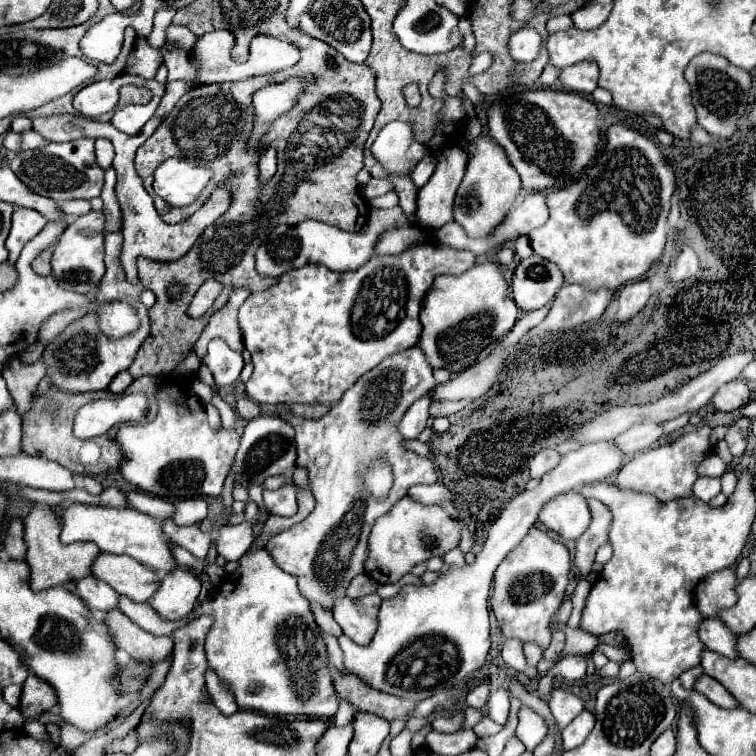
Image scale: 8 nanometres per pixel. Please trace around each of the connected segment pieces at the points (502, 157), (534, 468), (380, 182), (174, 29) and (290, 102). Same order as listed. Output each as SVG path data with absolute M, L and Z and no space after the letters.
M481 133L469 145L469 163L455 195L453 217L471 237L485 237L487 233L491 233L491 229L495 229L495 225L499 225L499 221L503 221L503 217L515 203L519 191L521 179L511 165L507 153L503 153L499 143L495 143L489 135Z
M541 449L529 463L531 477L541 479L545 473L549 473L559 463L559 459L561 459L561 455L555 449Z
M371 179L371 181L363 187L363 195L365 195L367 201L371 201L371 199L375 199L375 197L385 195L385 193L391 191L391 189L393 189L393 185L391 185L389 181L385 181L385 179Z
M171 23L165 29L165 37L167 37L167 43L169 45L175 45L175 47L179 47L183 51L189 51L195 45L195 41L197 41L197 37L187 27L175 25L175 23Z
M289 79L285 83L273 83L265 89L259 89L253 97L253 105L255 105L255 131L251 135L251 145L257 147L259 145L259 137L267 131L267 125L279 117L281 113L285 113L287 109L291 109L295 105L295 99L303 93L307 81L301 79Z

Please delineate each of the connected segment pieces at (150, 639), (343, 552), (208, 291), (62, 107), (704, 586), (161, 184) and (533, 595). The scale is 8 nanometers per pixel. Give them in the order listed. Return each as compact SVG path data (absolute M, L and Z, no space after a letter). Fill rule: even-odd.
M111 609L105 613L105 625L109 627L109 635L117 649L127 651L135 661L163 661L171 649L171 637L155 637L135 625L125 613L119 609Z
M411 347L411 349L405 349L405 351L385 357L375 369L365 373L351 389L347 389L347 393L331 409L331 413L323 415L317 421L291 417L287 413L287 405L283 405L283 403L277 405L279 417L289 421L297 433L295 435L297 465L307 467L307 471L309 471L307 489L315 497L315 509L301 523L293 525L287 531L273 535L267 543L267 551L271 553L271 557L275 559L275 563L283 571L287 571L299 579L299 591L303 593L303 597L321 603L329 611L331 611L331 601L343 597L349 581L355 575L363 573L363 565L369 555L367 539L369 539L375 519L389 513L391 507L399 499L405 497L405 493L411 485L419 485L419 483L431 485L437 481L437 473L435 473L433 463L427 457L419 457L411 451L405 451L401 447L403 437L399 437L399 433L395 429L395 423L399 421L399 417L403 417L403 413L413 405L413 401L417 401L419 397L425 397L433 389L433 385L435 385L435 379L431 373L431 365L425 361L423 351L419 347ZM379 455L385 457L393 465L393 473L395 473L391 497L387 501L371 501L371 497L367 497L367 493L363 493L363 489L359 489L359 481L357 481L357 465L361 465L363 461L371 461Z
M215 279L207 280L207 282L199 288L199 291L195 293L195 297L193 297L193 301L191 301L189 315L191 315L191 317L201 317L201 315L213 305L213 301L217 299L219 293L221 293L219 281Z
M76 89L67 93L65 97L61 97L61 99L55 99L55 101L51 101L51 103L47 103L47 105L43 105L43 107L39 107L39 109L30 110L29 113L24 113L25 117L47 117L47 115L59 115L59 114L72 114L77 115L78 112L73 109L73 98L75 95Z
M723 569L707 575L695 591L697 609L703 617L717 617L717 609L735 605L735 587L737 577L733 569Z
M165 159L155 169L155 193L173 207L189 205L197 199L211 177L205 167L195 167L183 159Z
M531 527L527 537L513 549L497 567L495 577L493 577L493 591L491 591L491 609L503 629L503 635L507 637L517 637L519 641L527 643L537 643L541 649L547 649L551 643L551 631L549 631L549 621L551 615L559 609L565 597L565 589L569 583L569 569L571 569L571 557L569 551L563 543L551 539L543 529Z

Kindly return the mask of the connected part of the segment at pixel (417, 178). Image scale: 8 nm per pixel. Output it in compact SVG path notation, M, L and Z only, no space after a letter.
M423 157L423 159L417 163L417 167L413 169L413 173L411 173L413 183L415 183L417 187L423 187L423 185L429 181L429 177L433 175L433 169L435 169L435 159L433 159L433 157Z

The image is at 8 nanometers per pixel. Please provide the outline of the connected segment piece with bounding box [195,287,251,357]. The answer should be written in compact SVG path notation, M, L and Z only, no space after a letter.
M237 287L233 289L233 293L229 295L229 301L223 309L215 311L209 319L209 325L203 329L199 341L195 343L195 351L199 357L205 355L207 351L207 343L215 337L223 339L233 351L243 351L243 339L241 339L241 329L237 325L237 311L241 307L241 303L249 297L249 289L247 287Z

